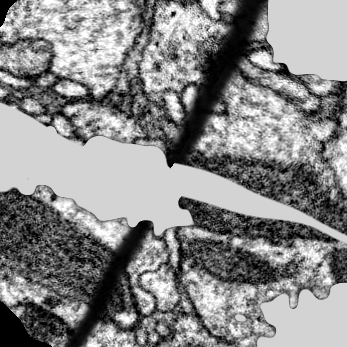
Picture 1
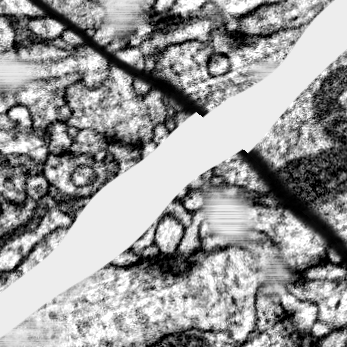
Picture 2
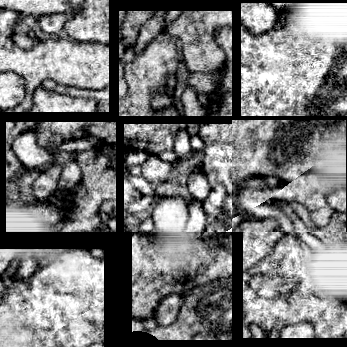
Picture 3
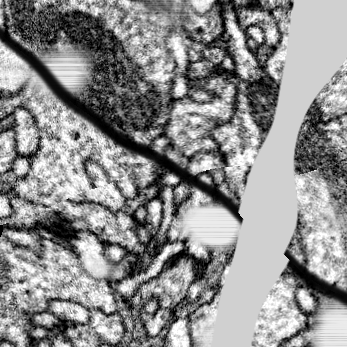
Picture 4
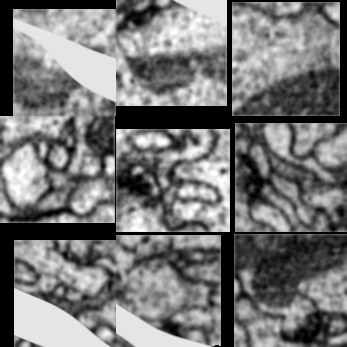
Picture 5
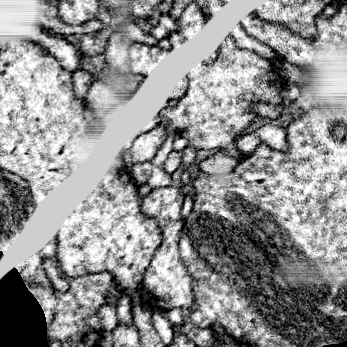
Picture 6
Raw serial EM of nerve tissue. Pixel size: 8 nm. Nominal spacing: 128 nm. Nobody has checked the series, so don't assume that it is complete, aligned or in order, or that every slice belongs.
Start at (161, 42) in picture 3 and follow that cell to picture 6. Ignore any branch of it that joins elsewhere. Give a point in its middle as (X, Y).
(215, 108)

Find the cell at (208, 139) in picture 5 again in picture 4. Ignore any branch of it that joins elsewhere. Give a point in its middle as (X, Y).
(57, 214)

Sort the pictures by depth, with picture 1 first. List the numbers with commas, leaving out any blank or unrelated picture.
1, 4, 5, 6, 2, 3

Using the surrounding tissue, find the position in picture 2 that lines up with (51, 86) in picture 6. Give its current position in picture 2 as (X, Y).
(96, 279)

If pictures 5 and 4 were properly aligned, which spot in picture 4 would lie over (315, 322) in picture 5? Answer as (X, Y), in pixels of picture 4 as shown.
(206, 69)

